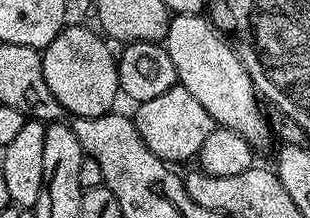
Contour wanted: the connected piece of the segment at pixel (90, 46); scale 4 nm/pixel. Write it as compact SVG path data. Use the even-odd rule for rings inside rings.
M72 25L62 29L61 34L41 53L43 79L47 79L51 95L59 99L66 114L73 117L103 115L110 112L119 100L118 58L109 50L110 42L96 28Z

